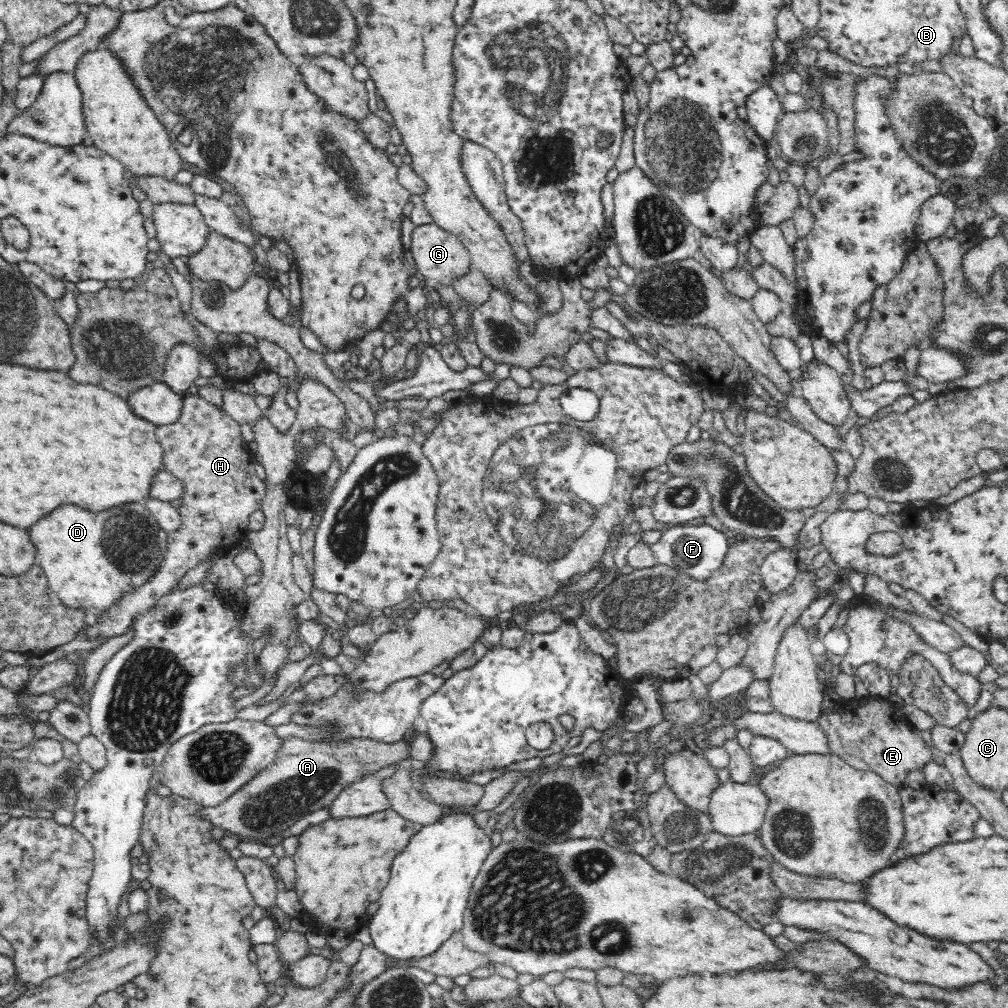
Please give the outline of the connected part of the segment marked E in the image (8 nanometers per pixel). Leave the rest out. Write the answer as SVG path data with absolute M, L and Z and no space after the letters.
M870 697L865 705L852 700L846 706L842 706L838 712L832 712L828 715L823 713L818 722L827 735L831 752L844 760L844 763L856 770L875 773L888 784L896 787L905 785L907 776L911 771L921 771L927 765L935 763L934 758L937 755L943 755L933 743L925 742L918 735L918 730L910 725L902 709L892 704L890 700Z

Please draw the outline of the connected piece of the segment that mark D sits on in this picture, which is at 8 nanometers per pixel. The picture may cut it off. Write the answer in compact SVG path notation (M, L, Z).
M130 504L111 510L90 514L80 508L64 506L52 516L40 520L29 530L31 541L36 547L36 563L42 568L51 591L60 602L72 610L108 612L126 594L144 586L158 574L162 560L168 554L168 536L143 504Z

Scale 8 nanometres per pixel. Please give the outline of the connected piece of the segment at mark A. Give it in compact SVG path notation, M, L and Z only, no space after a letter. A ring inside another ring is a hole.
M419 733L416 741L406 738L394 745L372 743L368 739L322 743L288 738L282 741L272 764L262 768L223 803L215 807L200 807L195 816L239 840L273 844L294 822L331 805L338 794L356 778L388 770L403 760L410 761L413 758L416 764L423 763L431 754L432 743L428 741L426 733Z

